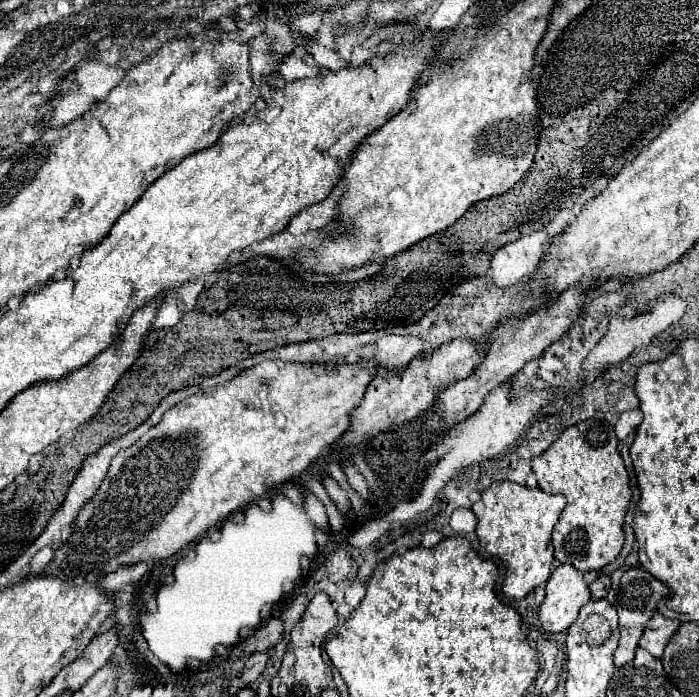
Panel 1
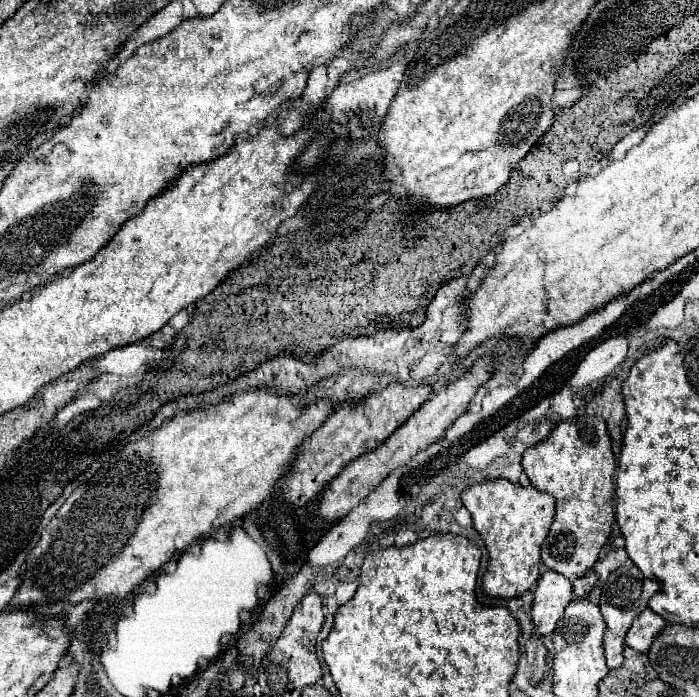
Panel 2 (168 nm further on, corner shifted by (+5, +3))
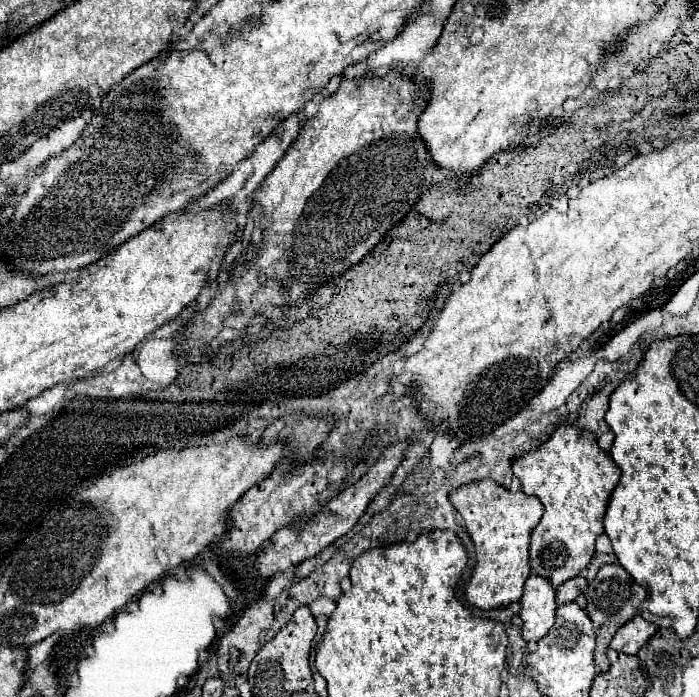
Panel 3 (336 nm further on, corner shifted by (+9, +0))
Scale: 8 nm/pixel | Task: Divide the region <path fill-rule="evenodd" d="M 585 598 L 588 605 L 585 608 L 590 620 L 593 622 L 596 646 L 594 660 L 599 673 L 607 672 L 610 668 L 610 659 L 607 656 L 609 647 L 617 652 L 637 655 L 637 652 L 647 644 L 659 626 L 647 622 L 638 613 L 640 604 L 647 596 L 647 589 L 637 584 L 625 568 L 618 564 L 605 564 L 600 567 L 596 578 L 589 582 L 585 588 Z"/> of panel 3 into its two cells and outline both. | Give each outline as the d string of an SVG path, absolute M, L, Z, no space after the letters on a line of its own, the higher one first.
M605 564L600 567L596 578L589 582L585 588L585 598L588 605L585 608L590 620L593 622L596 646L594 660L599 673L607 672L610 668L610 659L607 656L612 638L623 624L637 616L638 608L647 596L647 589L637 584L625 568L618 564Z
M640 614L634 616L626 624L623 624L612 638L610 647L629 655L637 655L637 652L647 644L652 635L656 633L659 626L647 622Z

